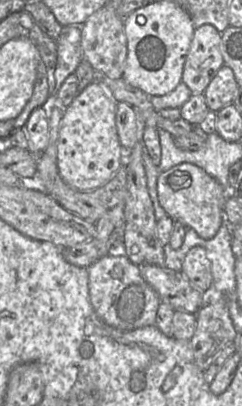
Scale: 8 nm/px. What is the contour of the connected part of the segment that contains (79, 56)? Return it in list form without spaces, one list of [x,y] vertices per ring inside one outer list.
[[[82,25],[63,26],[61,33],[56,40],[57,46],[57,66],[54,72],[55,87],[53,94],[50,95],[44,107],[49,109],[53,101],[56,100],[58,90],[65,79],[73,74],[79,65],[84,60],[80,45],[80,31]]]

